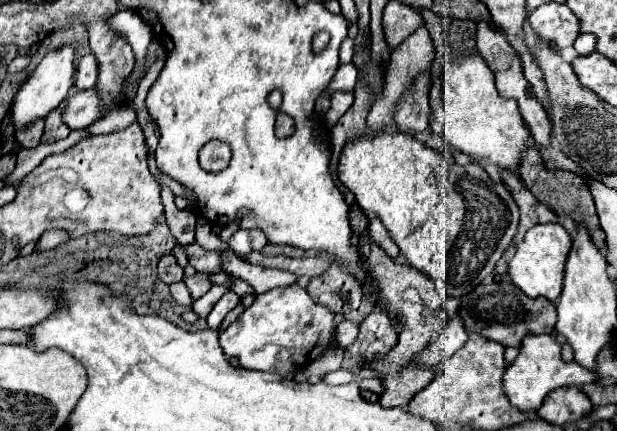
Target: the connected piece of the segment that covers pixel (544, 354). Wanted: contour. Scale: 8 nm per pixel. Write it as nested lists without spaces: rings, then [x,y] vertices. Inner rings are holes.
[[[534,335],[526,337],[520,349],[520,355],[512,365],[508,365],[504,373],[504,391],[514,407],[524,413],[536,413],[546,399],[546,395],[558,387],[580,387],[586,383],[594,383],[596,375],[576,361],[564,361],[562,349],[552,335]]]

